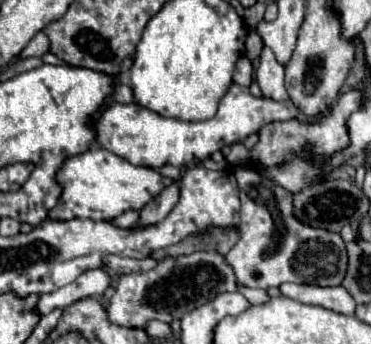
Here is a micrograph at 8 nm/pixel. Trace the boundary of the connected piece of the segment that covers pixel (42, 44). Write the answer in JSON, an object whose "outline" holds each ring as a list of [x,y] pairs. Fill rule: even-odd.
{"outline":[[[38,32],[38,34],[30,40],[30,44],[20,52],[20,58],[32,58],[32,56],[42,58],[48,50],[50,50],[50,40],[48,40],[48,36],[46,36],[44,32]]]}

